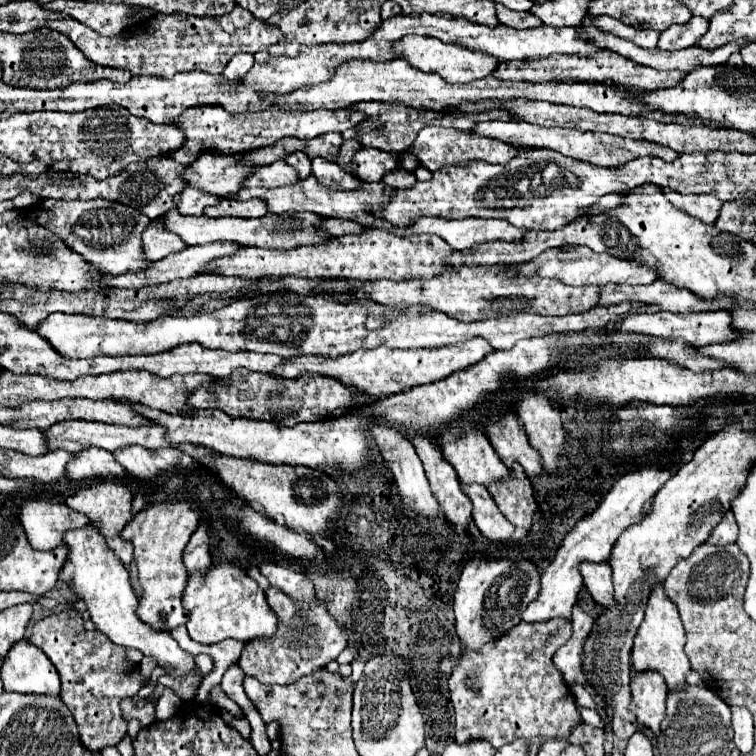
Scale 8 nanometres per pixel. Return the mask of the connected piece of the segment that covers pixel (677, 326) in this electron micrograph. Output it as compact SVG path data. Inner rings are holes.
M728 310L718 312L692 312L692 314L672 314L672 312L656 312L656 314L630 314L622 322L610 326L622 332L638 332L658 338L682 338L692 346L708 346L714 342L730 342L742 338L742 332L732 330L732 314Z

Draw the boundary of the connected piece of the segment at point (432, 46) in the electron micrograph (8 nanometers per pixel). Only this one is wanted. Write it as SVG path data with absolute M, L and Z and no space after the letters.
M406 36L394 44L394 50L400 52L400 56L410 62L410 66L414 66L422 72L438 72L446 82L466 84L466 82L484 78L498 68L498 58L494 58L486 52L468 50L460 44L444 44L438 38L428 38L428 36Z

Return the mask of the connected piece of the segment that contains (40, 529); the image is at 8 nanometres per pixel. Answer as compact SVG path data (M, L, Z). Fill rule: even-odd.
M26 500L20 510L20 522L36 550L52 550L60 546L66 530L86 526L88 518L60 502Z

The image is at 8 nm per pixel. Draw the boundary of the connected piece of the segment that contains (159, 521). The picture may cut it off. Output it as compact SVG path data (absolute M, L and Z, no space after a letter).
M168 498L168 502L158 502L144 506L122 530L122 538L134 544L134 558L140 570L142 598L138 602L138 618L156 630L172 630L188 622L188 612L182 606L182 596L188 582L188 572L182 562L186 542L198 528L198 512L192 510L190 502L184 498Z

